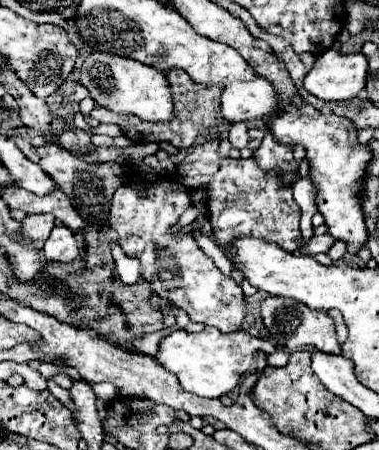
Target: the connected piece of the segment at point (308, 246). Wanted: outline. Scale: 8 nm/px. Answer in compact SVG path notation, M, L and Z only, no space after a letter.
M327 233L327 235L313 235L307 243L303 243L297 251L303 255L311 255L315 257L317 253L327 253L329 247L335 243L335 239Z

